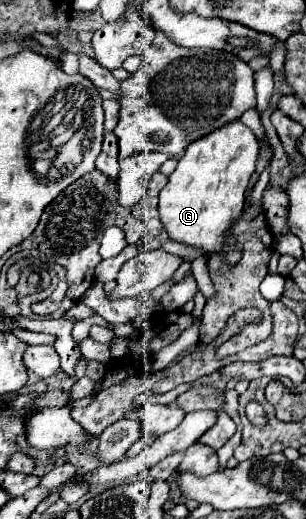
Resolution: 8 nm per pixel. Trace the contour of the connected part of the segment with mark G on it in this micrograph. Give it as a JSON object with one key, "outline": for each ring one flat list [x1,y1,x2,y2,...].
{"outline":[[241,120,229,122,219,130,191,142,177,170,169,176,167,186,159,194,159,214,163,228,173,240,201,248,203,252,223,252,231,266,241,258,235,246,223,246,231,220,243,210,245,190,255,172,259,156,257,136]]}

